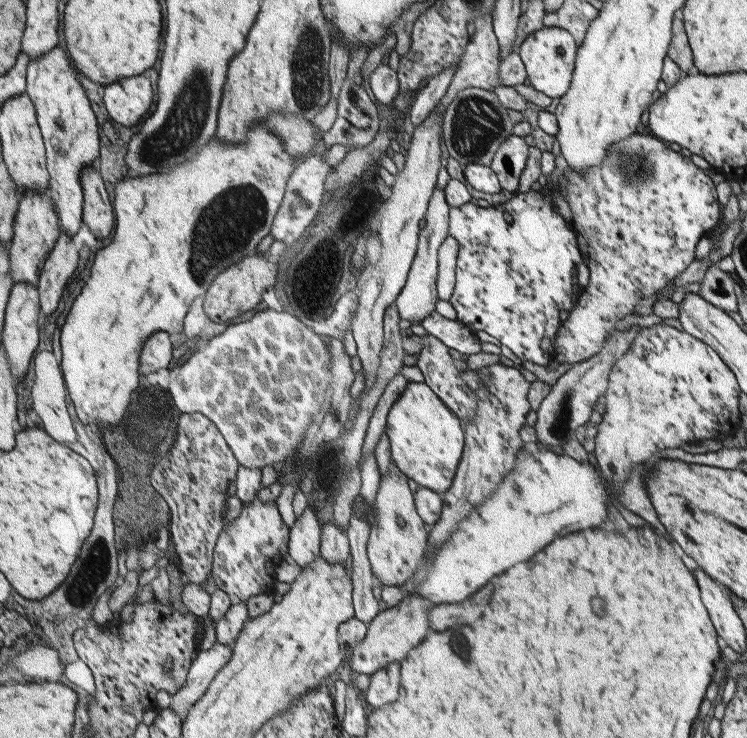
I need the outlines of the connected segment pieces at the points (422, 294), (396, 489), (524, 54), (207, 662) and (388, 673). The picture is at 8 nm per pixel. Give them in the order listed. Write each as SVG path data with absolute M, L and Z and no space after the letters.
M435 186L428 208L424 217L426 227L420 230L418 235L418 250L414 260L411 262L410 272L401 293L396 297L394 306L399 310L404 320L413 323L424 323L426 317L435 312L438 302L438 291L436 291L436 278L438 278L438 248L448 237L449 232L449 209L450 206L445 199L445 191Z
M404 473L381 474L381 481L372 504L377 518L370 522L367 555L373 575L383 586L402 586L418 571L418 563L425 556L428 544L426 523L420 518L414 504L414 494L408 487Z
M544 27L529 34L522 42L519 55L531 87L552 99L564 97L573 77L578 47L576 39L561 27Z
M218 641L212 649L198 651L189 670L189 682L178 694L171 695L170 708L180 717L180 721L186 721L189 708L208 690L209 684L231 659L232 653L231 646Z
M391 662L382 670L376 670L370 679L370 687L366 693L366 700L374 709L382 708L398 698L400 690L400 669L399 662Z

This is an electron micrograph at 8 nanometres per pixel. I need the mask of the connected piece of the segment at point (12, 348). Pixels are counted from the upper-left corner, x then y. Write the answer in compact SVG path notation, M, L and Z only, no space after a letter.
M17 283L13 290L13 296L9 304L7 323L3 345L8 349L13 371L23 377L32 368L32 360L40 348L40 340L43 336L41 317L43 314L43 302L41 288L32 283Z

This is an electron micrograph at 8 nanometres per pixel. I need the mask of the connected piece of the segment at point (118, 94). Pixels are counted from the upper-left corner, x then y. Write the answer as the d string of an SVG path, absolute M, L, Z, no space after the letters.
M138 75L137 77L121 78L116 84L108 85L103 98L110 114L128 126L140 124L143 120L142 114L146 114L154 102L154 94L152 94L152 84L146 75Z

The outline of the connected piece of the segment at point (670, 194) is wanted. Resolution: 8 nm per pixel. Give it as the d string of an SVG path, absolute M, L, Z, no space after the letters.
M631 134L623 140L619 140L613 144L610 149L610 157L605 158L598 166L591 166L587 168L585 172L576 172L571 168L566 169L565 177L568 179L566 184L566 194L564 198L570 205L572 214L574 216L574 230L576 230L577 240L579 242L580 249L582 250L583 259L587 262L587 266L590 270L590 283L584 294L579 296L577 308L571 310L568 316L564 319L565 324L562 325L561 330L557 333L555 338L554 360L559 363L568 362L574 364L575 362L582 362L588 360L598 354L603 344L610 337L610 333L615 330L616 322L622 320L624 316L633 314L635 312L635 306L640 302L641 298L647 296L654 296L662 288L666 288L672 278L676 278L679 274L682 274L690 266L691 262L694 262L696 256L696 245L698 241L702 239L702 236L712 230L718 222L720 222L720 204L718 204L718 198L716 198L716 188L714 188L714 182L702 172L701 168L698 168L690 157L683 156L680 152L676 152L670 148L666 148L660 140L656 140L652 134Z

